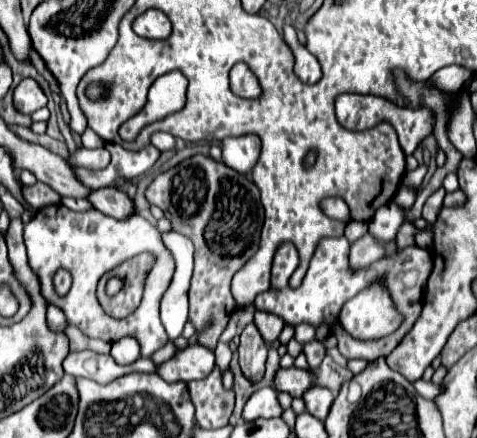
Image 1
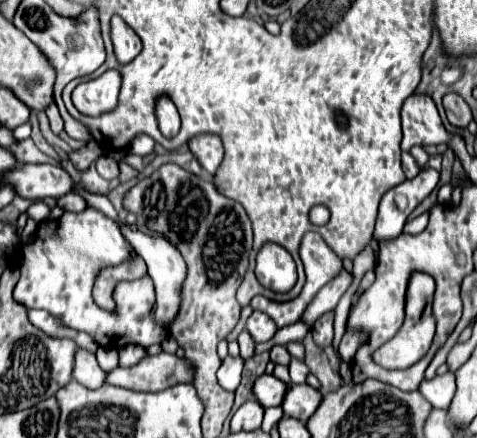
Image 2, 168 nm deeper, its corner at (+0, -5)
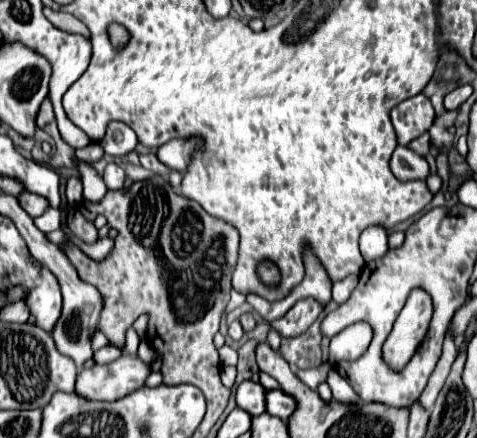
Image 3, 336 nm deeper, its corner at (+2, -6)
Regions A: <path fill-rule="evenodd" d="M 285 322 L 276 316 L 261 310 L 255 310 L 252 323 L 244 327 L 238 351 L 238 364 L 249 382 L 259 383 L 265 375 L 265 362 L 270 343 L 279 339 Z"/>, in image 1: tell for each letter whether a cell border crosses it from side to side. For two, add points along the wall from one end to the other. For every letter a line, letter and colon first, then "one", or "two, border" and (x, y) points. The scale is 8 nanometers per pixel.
A: two, border (253, 320), (263, 341), (267, 345)

